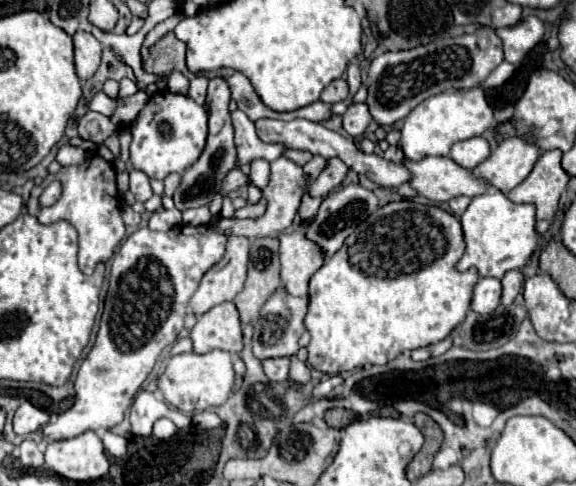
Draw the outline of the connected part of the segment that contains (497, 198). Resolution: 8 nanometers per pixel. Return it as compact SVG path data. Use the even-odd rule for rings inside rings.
M489 190L471 198L469 208L461 216L463 236L465 236L465 254L457 262L457 270L477 268L479 276L503 278L505 272L523 268L531 254L535 252L535 208L533 204L515 204L503 192Z

